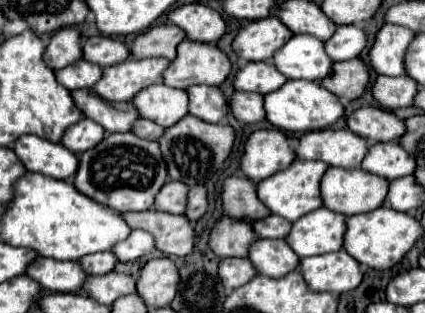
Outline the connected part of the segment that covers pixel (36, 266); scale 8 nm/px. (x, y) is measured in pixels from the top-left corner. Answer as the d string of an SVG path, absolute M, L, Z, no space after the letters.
M43 256L27 268L27 276L51 292L79 292L83 282L87 282L87 272L78 261L53 260Z

